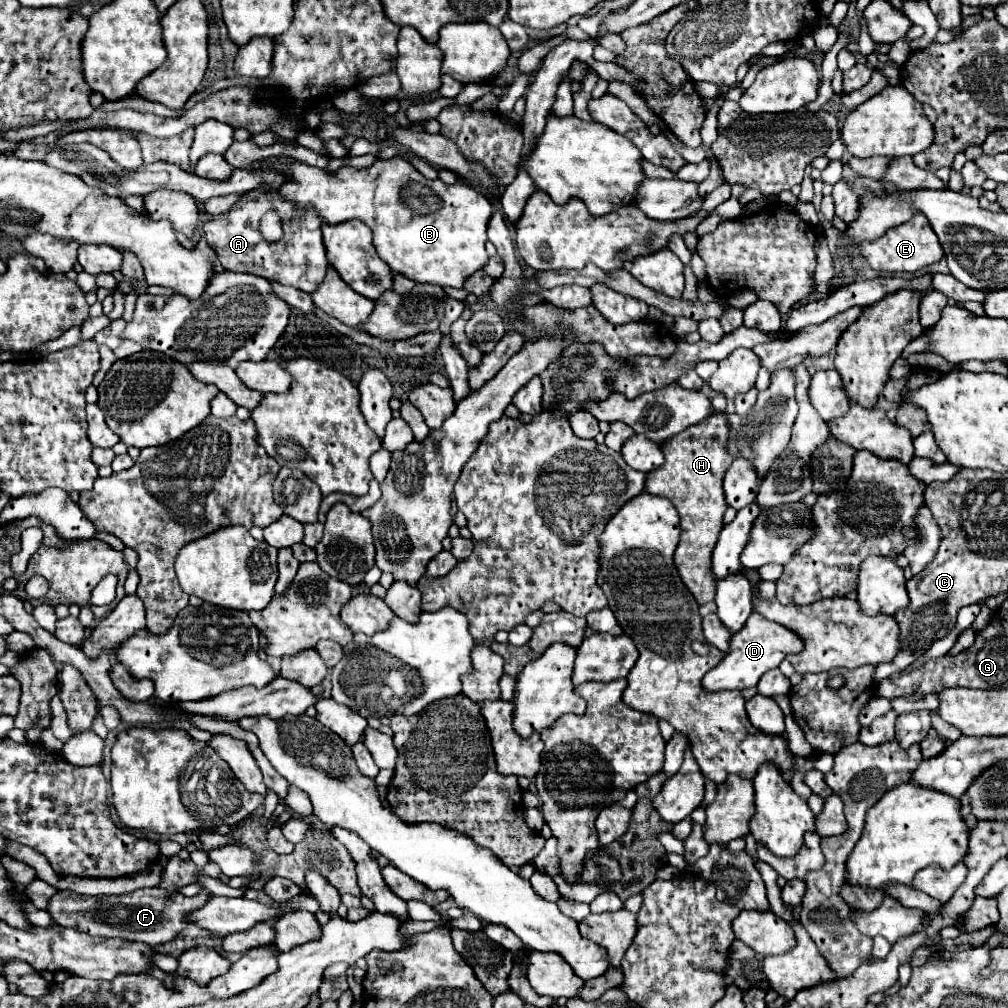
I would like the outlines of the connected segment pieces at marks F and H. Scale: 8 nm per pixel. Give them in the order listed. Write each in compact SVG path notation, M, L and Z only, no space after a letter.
M149 887L149 889L137 889L133 893L125 895L75 895L71 891L57 891L49 905L47 913L51 915L53 923L61 927L71 927L75 931L87 933L91 937L103 937L103 939L125 939L125 941L141 941L151 947L163 945L177 937L179 931L185 929L183 917L185 913L191 913L191 909L201 907L211 899L211 893L201 889L195 897L183 897L177 893L167 893L167 889Z
M713 413L703 425L693 425L683 433L661 443L665 463L647 473L645 491L665 497L679 513L681 541L675 549L675 565L681 581L693 593L699 605L715 599L715 579L711 573L711 553L723 529L723 513L727 509L723 493L723 475L731 467L725 449L727 421L725 413Z

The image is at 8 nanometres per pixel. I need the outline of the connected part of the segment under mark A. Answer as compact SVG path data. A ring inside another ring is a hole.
M257 189L245 193L227 213L213 215L213 219L209 219L203 225L203 231L207 235L209 247L217 253L221 265L227 271L253 273L277 281L281 285L291 285L305 293L313 293L323 281L329 265L321 237L321 223L323 217L319 217L319 213L313 207L301 211L293 201L279 197L279 193L275 191L259 193ZM269 209L277 209L283 219L285 235L279 243L267 243L259 231L259 215Z

